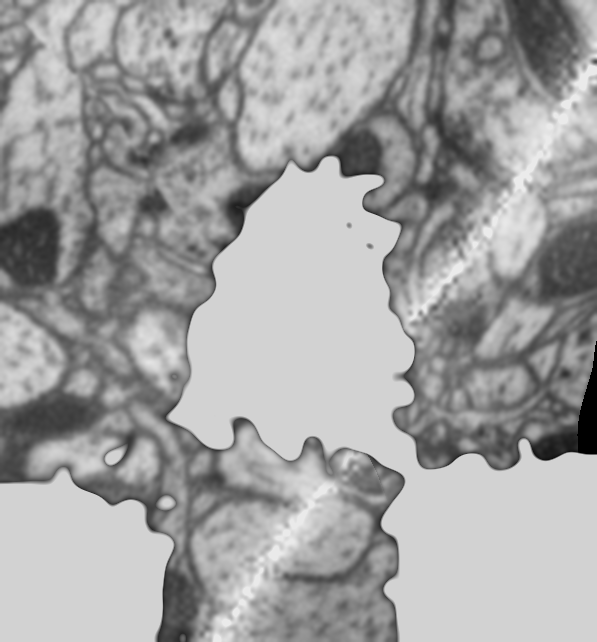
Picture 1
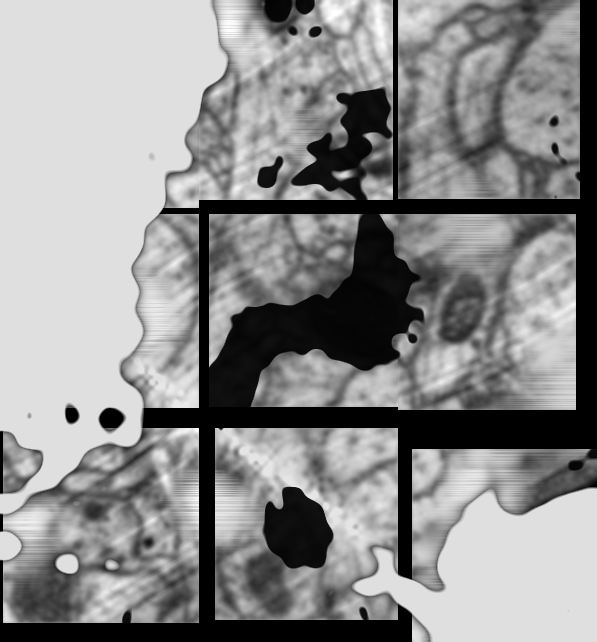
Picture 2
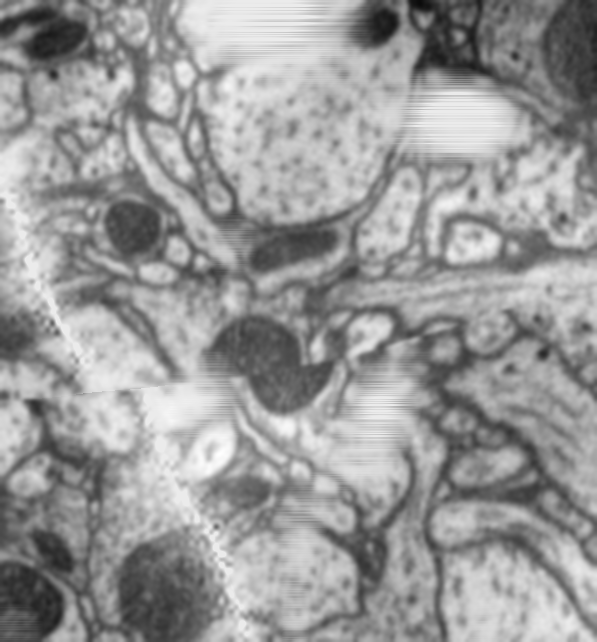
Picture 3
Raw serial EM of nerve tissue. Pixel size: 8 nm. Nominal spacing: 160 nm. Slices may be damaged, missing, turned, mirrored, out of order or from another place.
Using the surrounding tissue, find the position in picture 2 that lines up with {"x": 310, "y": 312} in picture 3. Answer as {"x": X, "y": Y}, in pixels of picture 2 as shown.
{"x": 282, "y": 257}

